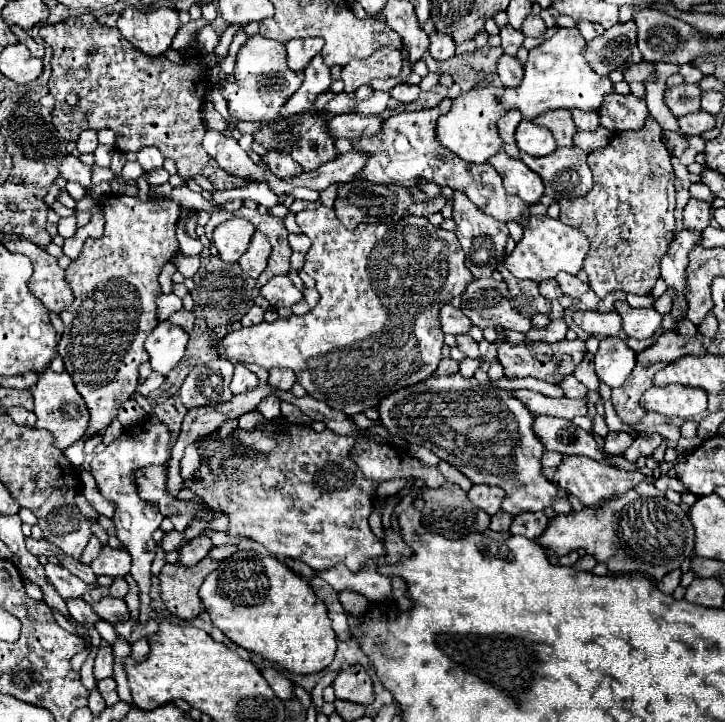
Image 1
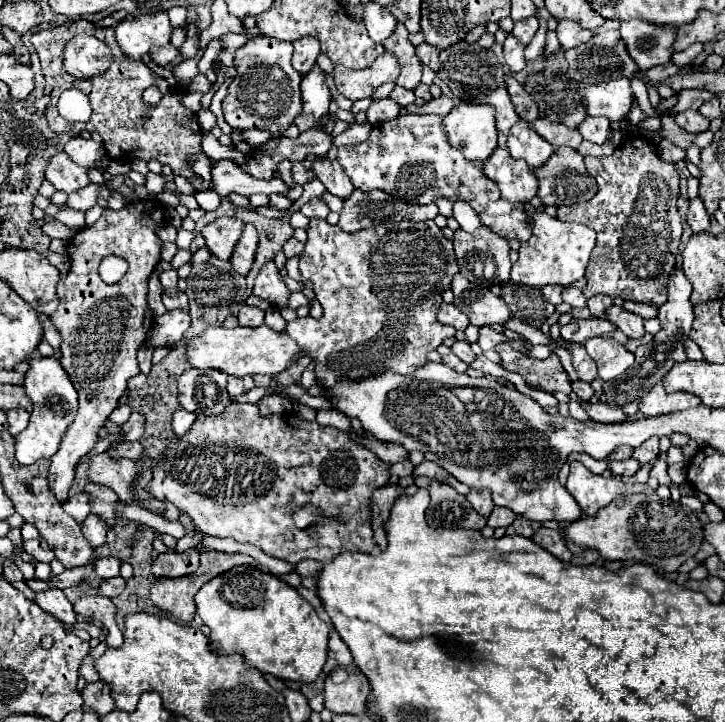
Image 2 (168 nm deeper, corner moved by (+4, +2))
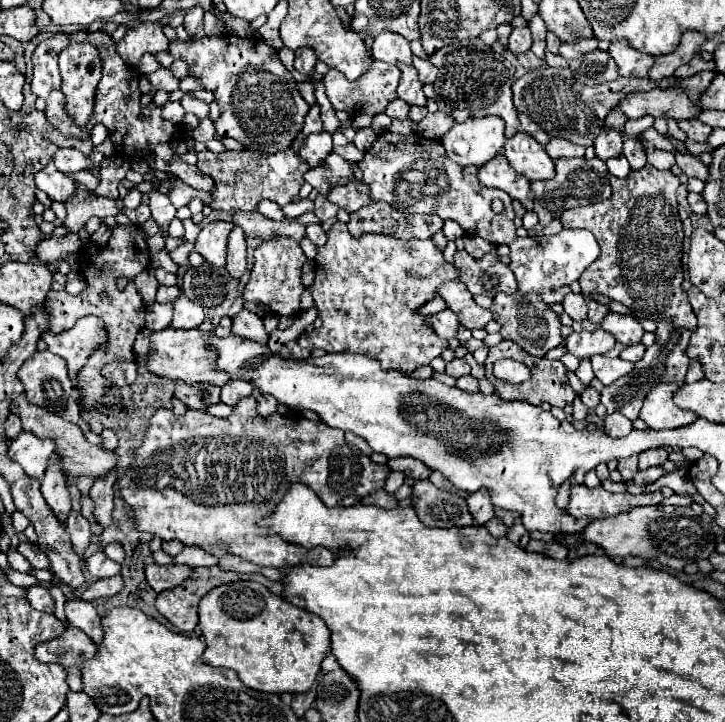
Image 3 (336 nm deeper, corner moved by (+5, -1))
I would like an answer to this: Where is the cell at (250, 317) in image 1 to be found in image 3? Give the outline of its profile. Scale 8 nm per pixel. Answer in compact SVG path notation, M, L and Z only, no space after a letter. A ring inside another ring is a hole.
M241 309L233 317L233 333L241 335L243 339L255 339L257 343L267 343L267 331L263 319L247 309Z

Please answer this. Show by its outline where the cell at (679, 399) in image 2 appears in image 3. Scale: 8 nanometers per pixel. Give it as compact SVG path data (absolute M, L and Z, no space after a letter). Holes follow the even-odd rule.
M661 383L649 391L649 395L643 401L643 407L639 411L639 419L643 419L651 429L675 429L689 425L697 419L693 411L679 409L673 403L673 393L677 387L669 383Z

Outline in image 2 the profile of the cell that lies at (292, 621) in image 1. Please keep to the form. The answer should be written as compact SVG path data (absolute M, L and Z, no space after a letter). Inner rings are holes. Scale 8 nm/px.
M238 566L216 576L196 594L198 616L210 628L210 652L240 654L246 664L280 680L312 684L328 656L328 624L286 582L270 572Z

